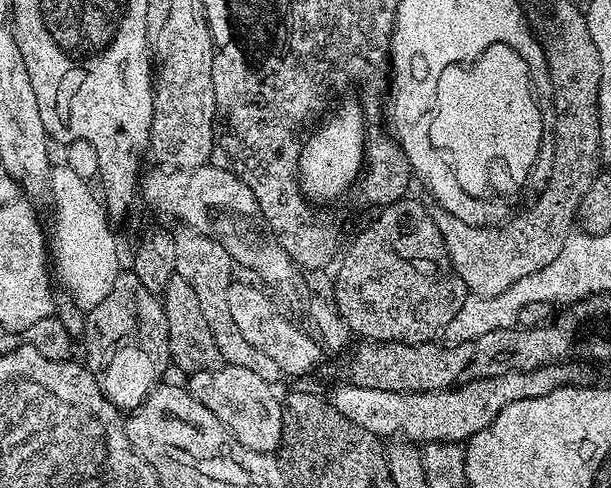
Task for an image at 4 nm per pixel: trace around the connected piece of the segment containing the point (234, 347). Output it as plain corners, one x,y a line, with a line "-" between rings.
182,224
177,229
173,231
176,244
176,274
184,276
184,280
188,280
188,284
192,284
193,290
196,291
196,297
200,300
200,309
204,311
204,320
208,320
208,328
212,328
216,348
220,348
222,362
228,366
248,368
254,375
260,376
260,380
271,384
283,381
284,375
280,364
276,364
272,356
260,352
260,348
248,344
248,340
244,340
244,332
240,332
240,328
236,328
236,320
232,320
230,307
232,263
226,249
217,245
209,233
203,232
199,227

